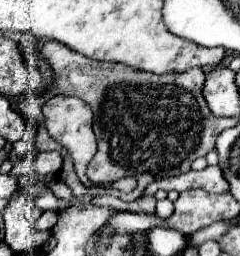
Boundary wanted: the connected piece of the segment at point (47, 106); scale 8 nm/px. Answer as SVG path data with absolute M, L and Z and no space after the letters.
M56 95L44 103L42 115L44 115L44 125L48 125L48 133L70 151L79 180L85 186L91 187L92 183L86 177L86 165L88 165L92 153L96 153L96 135L92 131L92 109L88 109L88 105L84 105L84 101L80 101L76 97Z

